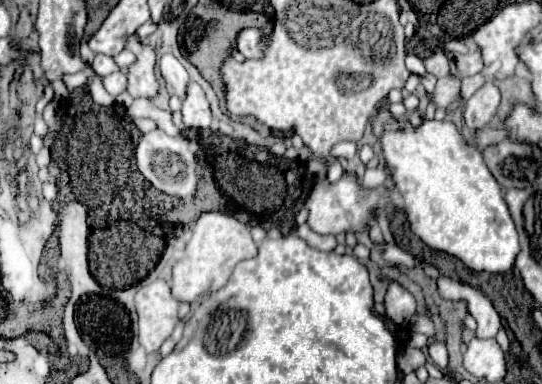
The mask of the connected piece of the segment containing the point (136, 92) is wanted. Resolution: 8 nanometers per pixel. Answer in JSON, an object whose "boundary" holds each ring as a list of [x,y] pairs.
{"boundary":[[[133,36],[127,38],[127,48],[137,56],[137,62],[129,66],[129,94],[133,98],[155,98],[159,92],[159,80],[155,72],[155,52],[153,48],[141,44]]]}

